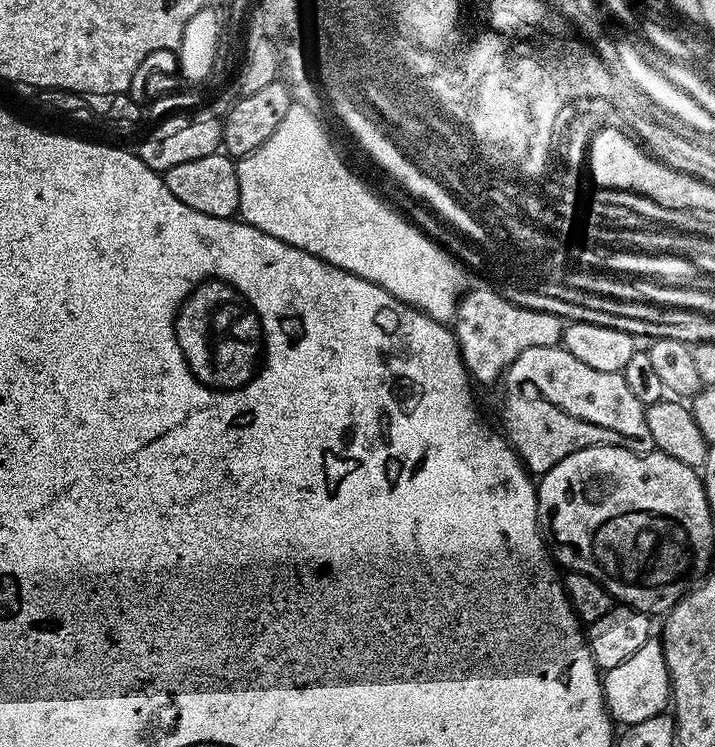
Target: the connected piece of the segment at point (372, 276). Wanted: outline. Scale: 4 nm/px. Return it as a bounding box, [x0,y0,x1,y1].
[236,106,462,325]

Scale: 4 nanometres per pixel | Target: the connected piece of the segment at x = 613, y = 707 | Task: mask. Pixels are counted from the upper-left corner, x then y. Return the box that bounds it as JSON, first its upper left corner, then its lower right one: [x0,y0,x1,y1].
[603,638,672,726]

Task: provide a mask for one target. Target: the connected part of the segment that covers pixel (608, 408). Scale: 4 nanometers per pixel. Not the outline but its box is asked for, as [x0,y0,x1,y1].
[506,344,652,446]

